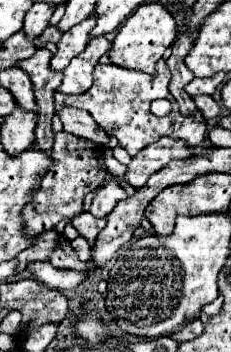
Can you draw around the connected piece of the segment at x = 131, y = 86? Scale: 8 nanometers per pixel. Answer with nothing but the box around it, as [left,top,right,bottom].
[55,58,207,156]

